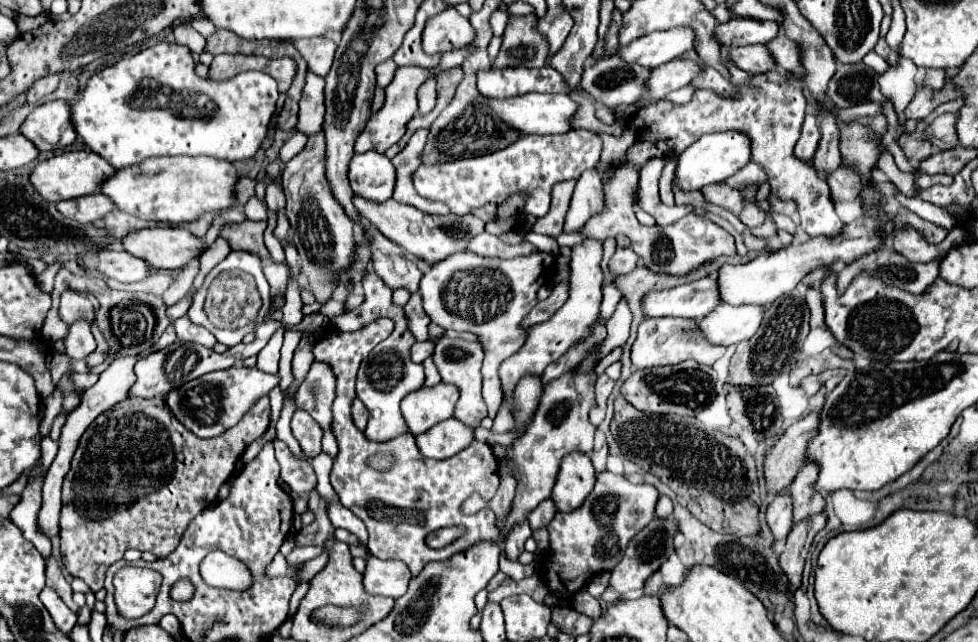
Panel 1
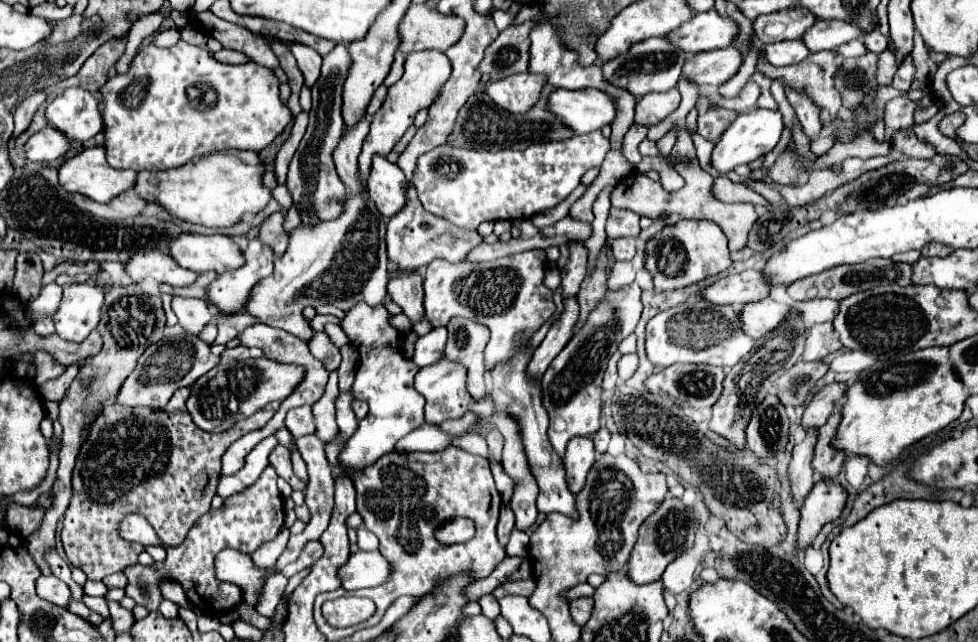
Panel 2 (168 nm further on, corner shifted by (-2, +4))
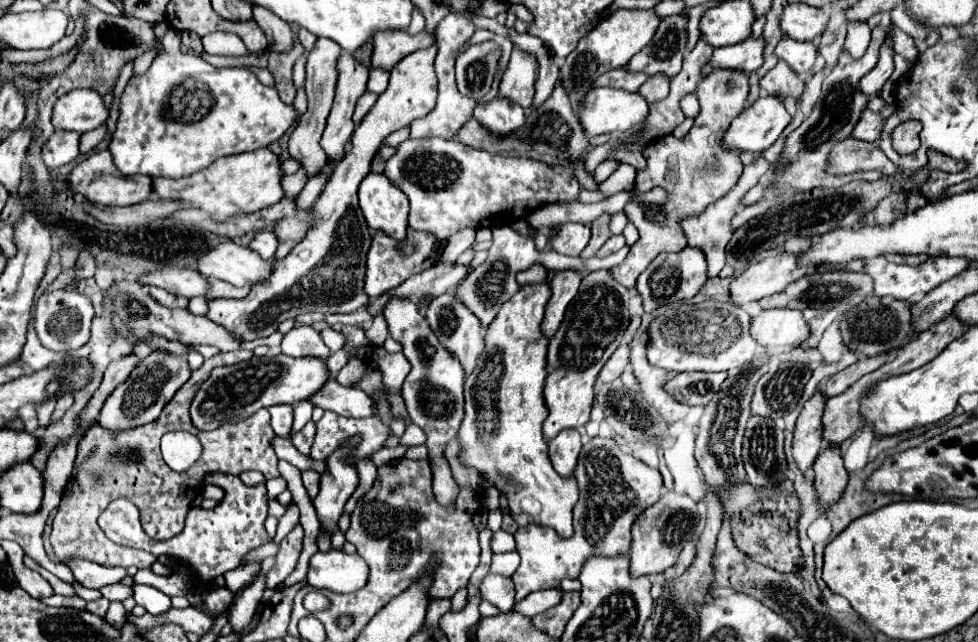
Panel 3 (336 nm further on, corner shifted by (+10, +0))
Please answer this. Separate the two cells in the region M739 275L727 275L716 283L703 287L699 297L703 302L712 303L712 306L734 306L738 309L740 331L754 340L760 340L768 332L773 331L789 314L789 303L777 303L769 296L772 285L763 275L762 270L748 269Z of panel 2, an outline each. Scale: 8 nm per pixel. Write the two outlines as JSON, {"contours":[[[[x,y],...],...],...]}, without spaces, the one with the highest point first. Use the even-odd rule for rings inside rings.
{"contours":[[[[748,269],[739,275],[727,275],[716,283],[703,287],[699,297],[712,306],[734,306],[739,309],[750,301],[769,296],[772,285],[762,270]]],[[[771,297],[750,301],[738,309],[740,331],[760,340],[773,331],[789,314],[789,303],[777,303]]]]}

